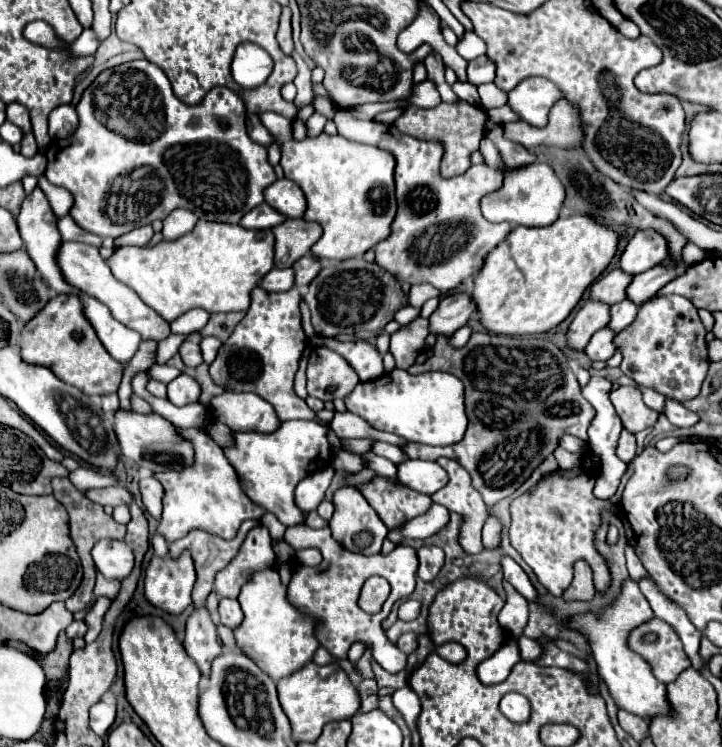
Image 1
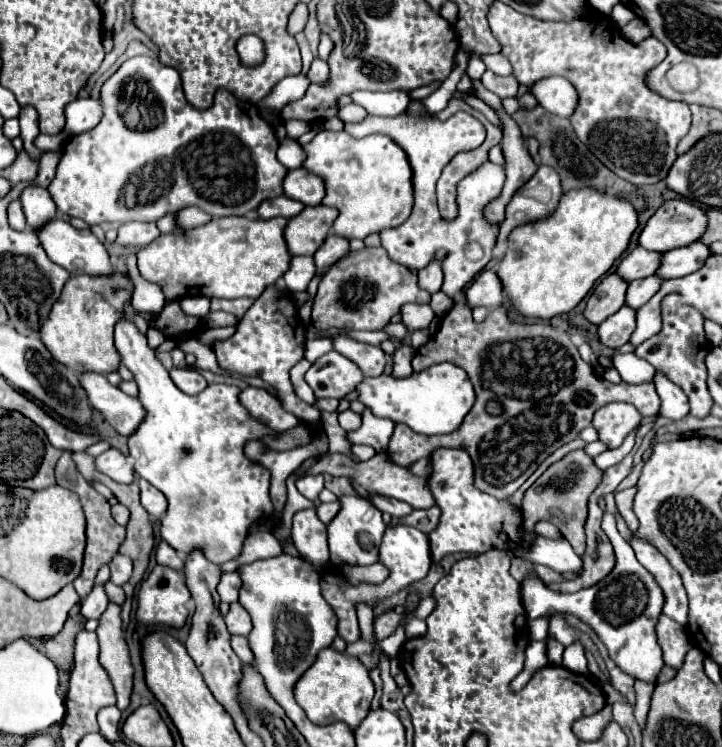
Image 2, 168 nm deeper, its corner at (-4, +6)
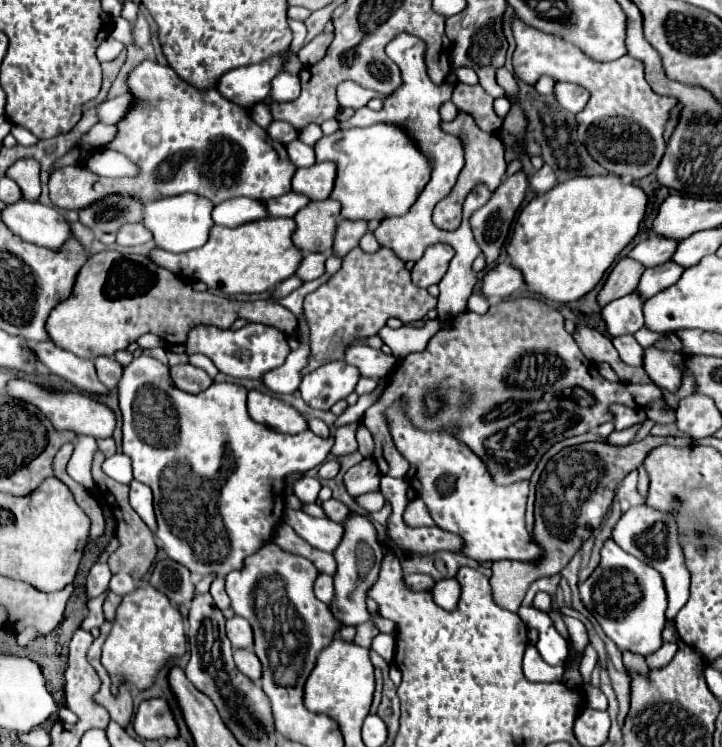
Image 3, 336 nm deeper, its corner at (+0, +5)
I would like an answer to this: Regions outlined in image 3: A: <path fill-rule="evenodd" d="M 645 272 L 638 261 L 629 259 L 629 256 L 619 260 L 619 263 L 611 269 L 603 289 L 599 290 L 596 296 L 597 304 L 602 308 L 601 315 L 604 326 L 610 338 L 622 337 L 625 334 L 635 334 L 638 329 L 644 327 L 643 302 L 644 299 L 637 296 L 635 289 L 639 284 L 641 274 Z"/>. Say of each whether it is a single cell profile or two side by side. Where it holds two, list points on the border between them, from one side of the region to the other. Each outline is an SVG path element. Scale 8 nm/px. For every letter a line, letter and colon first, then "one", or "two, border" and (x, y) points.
A: two, border (634, 292), (615, 298), (602, 308)

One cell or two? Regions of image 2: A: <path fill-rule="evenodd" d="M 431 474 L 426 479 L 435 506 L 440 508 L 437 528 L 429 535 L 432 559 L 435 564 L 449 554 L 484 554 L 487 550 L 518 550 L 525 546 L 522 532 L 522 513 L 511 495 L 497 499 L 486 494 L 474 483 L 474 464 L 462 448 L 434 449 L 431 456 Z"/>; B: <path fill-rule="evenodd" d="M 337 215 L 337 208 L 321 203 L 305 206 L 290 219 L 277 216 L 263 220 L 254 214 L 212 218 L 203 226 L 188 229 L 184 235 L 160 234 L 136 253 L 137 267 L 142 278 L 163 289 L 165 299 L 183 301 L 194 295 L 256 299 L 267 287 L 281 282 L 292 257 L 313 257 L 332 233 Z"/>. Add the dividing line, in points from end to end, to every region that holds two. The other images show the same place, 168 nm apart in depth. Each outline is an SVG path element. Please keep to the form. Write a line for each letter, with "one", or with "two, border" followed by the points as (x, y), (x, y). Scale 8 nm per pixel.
A: one
B: two, border (288, 219), (283, 230), (283, 237), (291, 257)

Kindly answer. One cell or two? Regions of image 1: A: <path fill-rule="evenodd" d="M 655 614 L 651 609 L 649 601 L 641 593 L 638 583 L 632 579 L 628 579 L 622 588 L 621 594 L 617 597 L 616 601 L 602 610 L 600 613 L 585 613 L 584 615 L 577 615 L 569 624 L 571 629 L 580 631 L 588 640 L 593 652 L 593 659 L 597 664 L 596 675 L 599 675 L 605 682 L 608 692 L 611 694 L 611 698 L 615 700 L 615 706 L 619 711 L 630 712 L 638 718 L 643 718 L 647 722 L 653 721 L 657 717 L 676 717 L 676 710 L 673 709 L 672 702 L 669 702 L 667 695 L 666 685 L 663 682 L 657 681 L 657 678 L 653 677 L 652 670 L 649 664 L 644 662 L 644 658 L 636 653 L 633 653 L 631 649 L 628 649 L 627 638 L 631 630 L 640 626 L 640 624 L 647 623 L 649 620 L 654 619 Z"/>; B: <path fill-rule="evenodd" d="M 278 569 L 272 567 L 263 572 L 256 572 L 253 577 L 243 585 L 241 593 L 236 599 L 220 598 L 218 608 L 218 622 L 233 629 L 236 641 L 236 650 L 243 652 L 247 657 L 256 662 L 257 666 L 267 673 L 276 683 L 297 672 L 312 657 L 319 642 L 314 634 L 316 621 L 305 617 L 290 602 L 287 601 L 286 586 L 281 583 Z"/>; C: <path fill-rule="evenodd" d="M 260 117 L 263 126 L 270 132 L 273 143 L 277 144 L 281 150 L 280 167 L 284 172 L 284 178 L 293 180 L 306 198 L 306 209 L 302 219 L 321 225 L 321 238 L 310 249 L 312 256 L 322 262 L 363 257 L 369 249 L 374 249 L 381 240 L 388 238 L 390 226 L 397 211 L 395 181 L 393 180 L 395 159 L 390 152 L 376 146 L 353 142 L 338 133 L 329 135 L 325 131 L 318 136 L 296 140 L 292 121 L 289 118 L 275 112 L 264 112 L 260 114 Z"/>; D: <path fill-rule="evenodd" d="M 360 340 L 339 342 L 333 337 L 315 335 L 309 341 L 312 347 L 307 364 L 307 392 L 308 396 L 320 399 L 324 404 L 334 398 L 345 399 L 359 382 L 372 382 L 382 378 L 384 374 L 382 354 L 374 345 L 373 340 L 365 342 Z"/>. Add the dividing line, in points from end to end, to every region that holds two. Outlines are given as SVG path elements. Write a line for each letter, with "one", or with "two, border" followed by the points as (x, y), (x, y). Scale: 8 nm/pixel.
A: one
B: two, border (236, 599), (243, 616), (234, 629)
C: one
D: two, border (312, 347), (325, 345), (333, 349), (348, 362), (360, 380)

